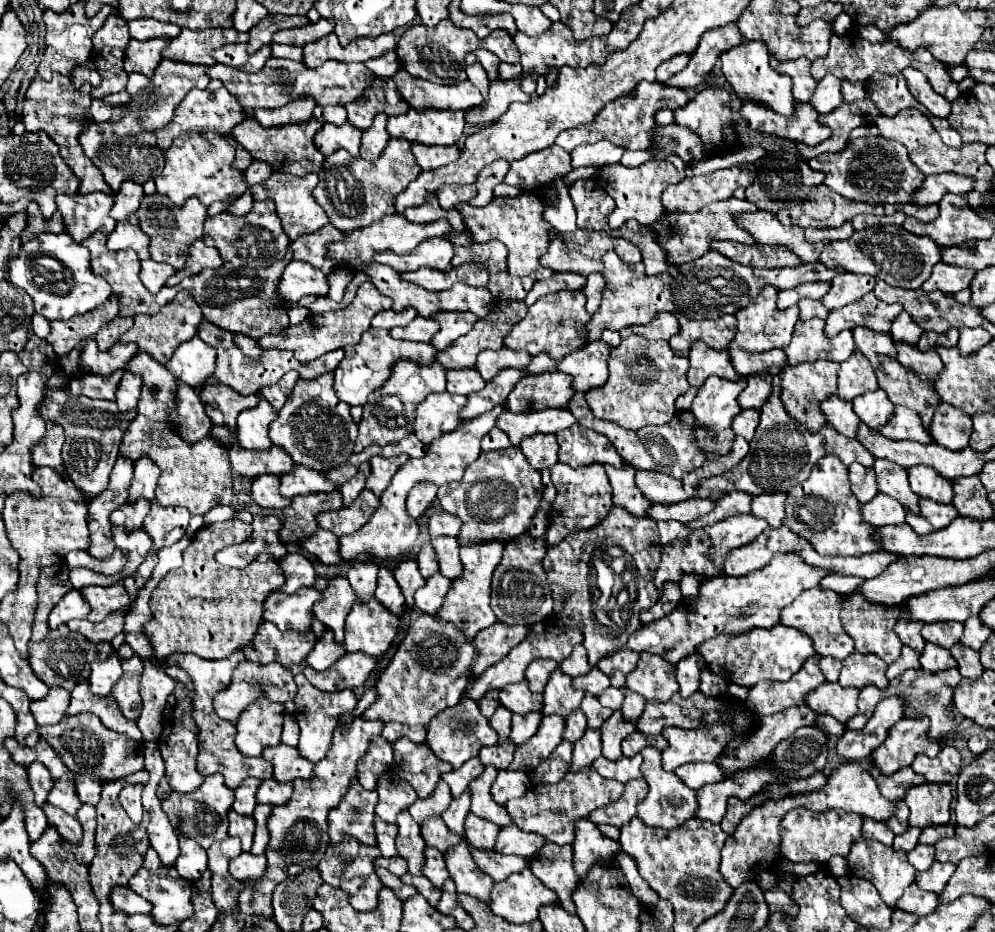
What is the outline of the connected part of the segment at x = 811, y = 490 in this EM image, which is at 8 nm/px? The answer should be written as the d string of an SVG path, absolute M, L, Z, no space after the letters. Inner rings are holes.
M823 456L811 470L811 476L791 488L787 494L785 526L811 542L821 556L863 556L881 550L881 542L875 540L875 530L861 520L859 500L855 500L847 476L847 468L837 456Z

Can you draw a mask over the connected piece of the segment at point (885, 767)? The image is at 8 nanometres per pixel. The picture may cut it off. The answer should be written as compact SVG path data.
M921 718L921 720L899 720L899 722L889 730L889 736L885 738L885 742L871 754L873 766L877 766L881 774L891 776L891 774L895 774L897 770L909 766L917 754L935 756L935 754L941 750L941 744L929 742L929 740L927 740L927 730L929 730L929 722L927 722L925 718Z

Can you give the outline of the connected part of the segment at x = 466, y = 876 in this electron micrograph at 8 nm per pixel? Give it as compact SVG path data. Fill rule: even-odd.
M461 840L457 846L453 846L445 854L445 862L451 874L451 880L457 886L457 892L475 896L483 902L491 900L491 890L493 890L493 878L487 876L473 860L469 844Z

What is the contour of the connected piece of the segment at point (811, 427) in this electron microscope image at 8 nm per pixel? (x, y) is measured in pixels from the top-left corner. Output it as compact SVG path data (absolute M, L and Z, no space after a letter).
M817 360L813 364L799 364L799 366L789 366L781 372L781 402L791 418L797 420L807 432L817 432L819 428L827 426L825 414L821 412L821 402L831 398L837 392L837 372L839 364L829 362L829 360Z

